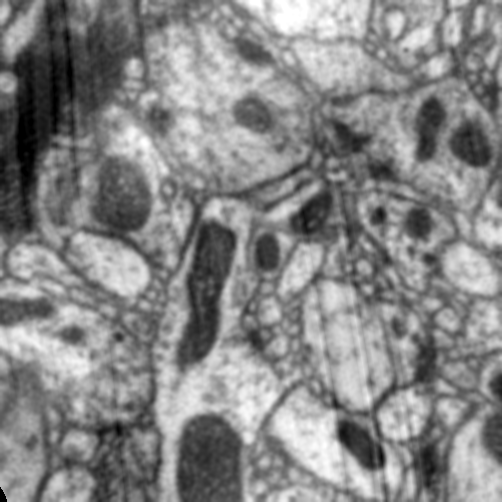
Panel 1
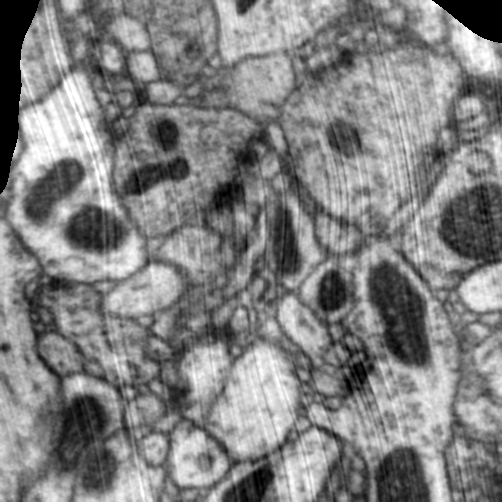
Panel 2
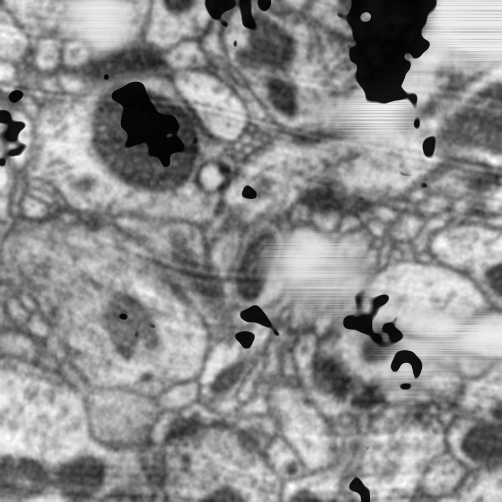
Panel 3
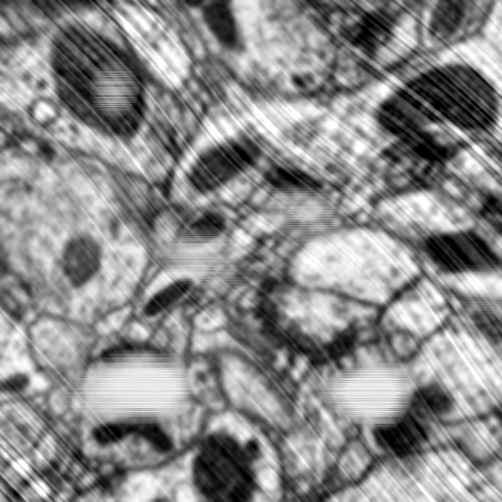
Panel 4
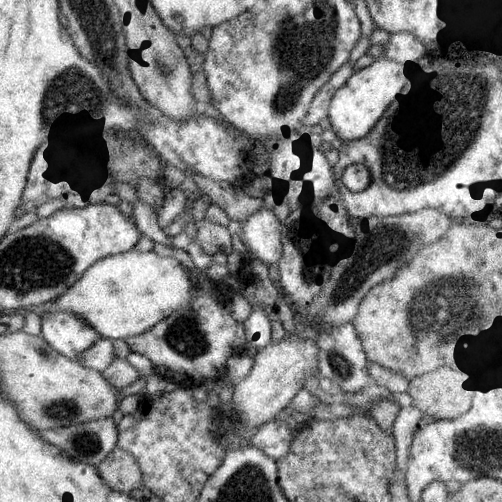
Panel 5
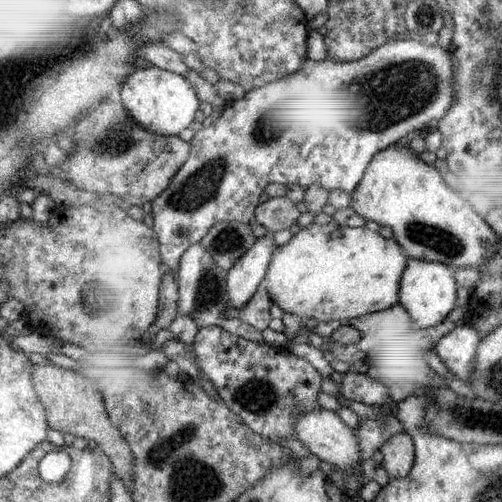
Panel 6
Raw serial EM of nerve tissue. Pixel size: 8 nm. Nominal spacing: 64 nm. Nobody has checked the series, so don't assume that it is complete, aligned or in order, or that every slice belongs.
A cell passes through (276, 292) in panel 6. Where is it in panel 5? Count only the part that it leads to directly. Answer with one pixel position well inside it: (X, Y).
(124, 295)

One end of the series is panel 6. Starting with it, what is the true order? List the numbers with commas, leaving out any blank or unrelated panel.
6, 1, 2, 4, 3, 5

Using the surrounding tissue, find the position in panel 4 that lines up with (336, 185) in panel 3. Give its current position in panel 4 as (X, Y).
(294, 163)

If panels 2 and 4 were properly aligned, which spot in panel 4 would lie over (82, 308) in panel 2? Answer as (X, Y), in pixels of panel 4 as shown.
(308, 453)

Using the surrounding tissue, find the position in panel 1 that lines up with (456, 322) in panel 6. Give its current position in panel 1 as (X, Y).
(432, 426)

